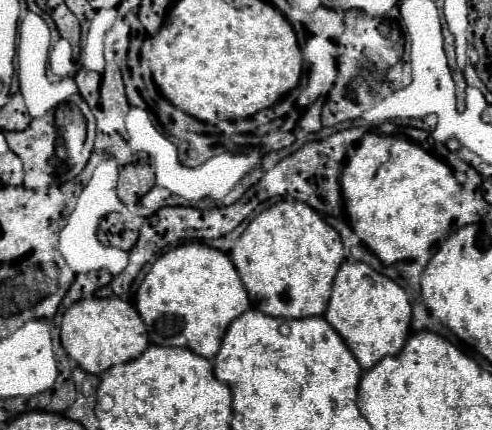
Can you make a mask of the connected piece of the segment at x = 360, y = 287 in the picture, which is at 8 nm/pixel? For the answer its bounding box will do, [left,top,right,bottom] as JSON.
[324,261,412,370]

